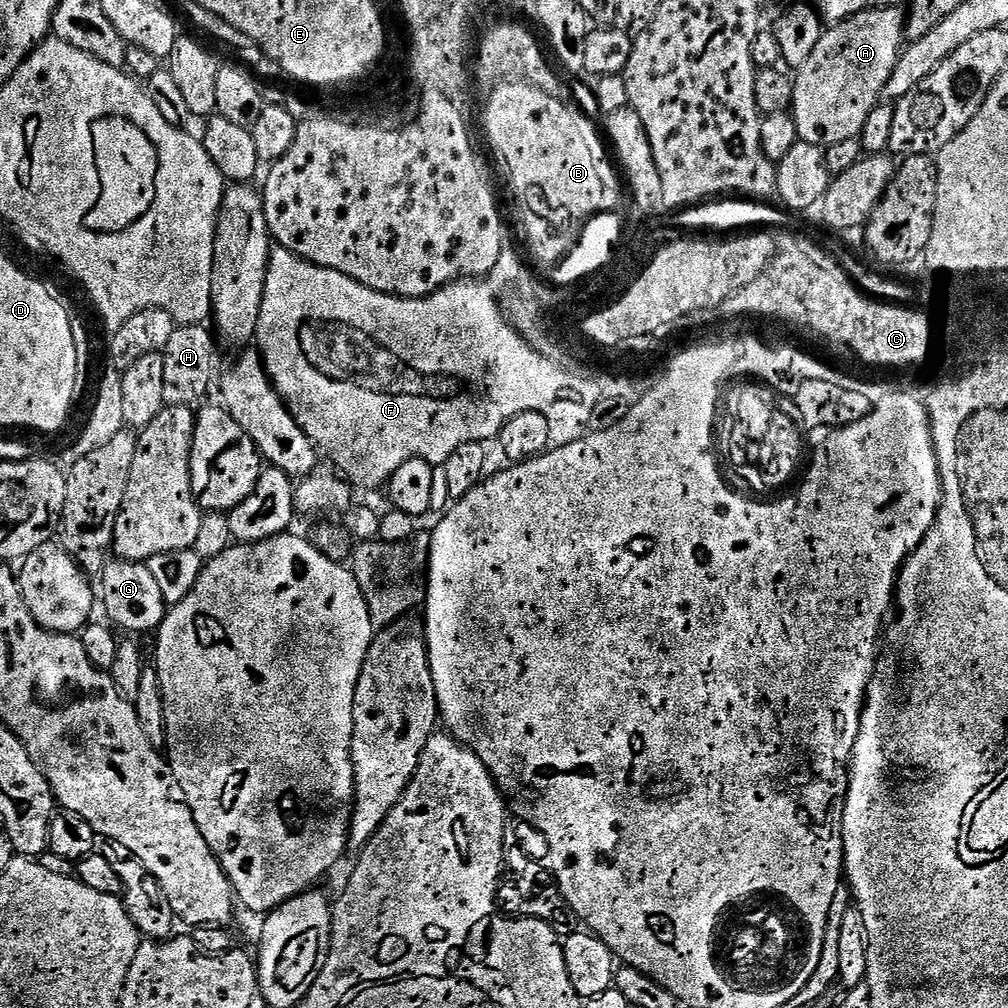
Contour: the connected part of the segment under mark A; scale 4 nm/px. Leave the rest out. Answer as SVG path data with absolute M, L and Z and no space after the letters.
M878 8L859 22L852 22L839 30L823 33L809 61L804 68L799 69L794 80L790 117L796 124L796 134L801 141L826 146L844 144L847 140L856 140L861 135L864 124L871 118L871 112L885 95L884 87L901 57L902 45L905 43L905 19L905 13L900 8Z

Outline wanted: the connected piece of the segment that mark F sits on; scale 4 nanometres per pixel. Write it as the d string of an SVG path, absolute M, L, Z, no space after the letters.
M279 246L272 249L272 257L268 259L268 277L264 287L262 311L268 324L280 324L280 336L264 336L262 348L268 348L268 356L263 359L264 368L273 387L283 397L293 418L297 420L298 426L324 456L328 455L337 464L335 467L339 469L344 479L357 489L383 489L398 470L398 466L402 466L402 462L407 460L425 460L433 466L443 465L444 461L450 458L450 454L454 454L454 450L458 450L463 444L495 441L503 428L523 412L541 412L545 416L552 427L551 443L557 448L570 446L570 442L578 442L589 431L592 421L588 418L588 412L580 412L580 408L592 408L592 388L584 392L584 384L580 384L580 374L576 377L564 376L564 372L552 367L552 361L547 355L539 356L532 344L520 343L513 332L501 323L496 303L485 303L482 298L472 295L460 298L464 300L451 300L448 294L447 291L441 290L436 293L437 297L434 300L429 296L422 300L387 296L386 293L375 292L362 286L338 270L311 264L309 260L295 256L290 250Z

